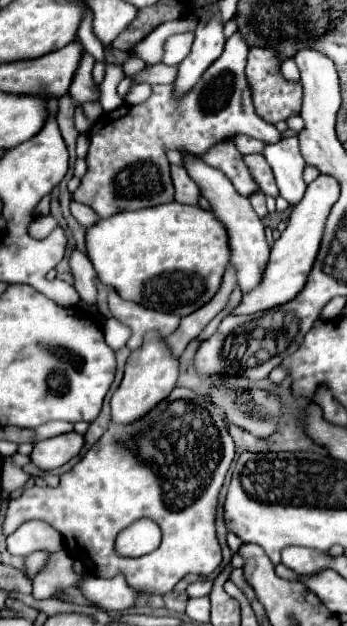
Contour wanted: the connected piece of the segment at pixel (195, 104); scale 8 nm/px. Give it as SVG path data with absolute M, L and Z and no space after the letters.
M236 31L226 41L220 59L204 71L202 79L184 99L172 97L172 85L156 85L152 97L146 103L120 105L110 113L102 113L88 133L88 171L72 197L92 207L102 219L122 211L156 207L174 201L174 185L164 153L166 149L180 147L190 153L204 155L212 145L218 143L218 139L224 141L240 133L264 143L280 141L282 133L274 125L268 125L256 117L250 111L250 105L242 103L248 89L244 75L246 57L248 43Z

